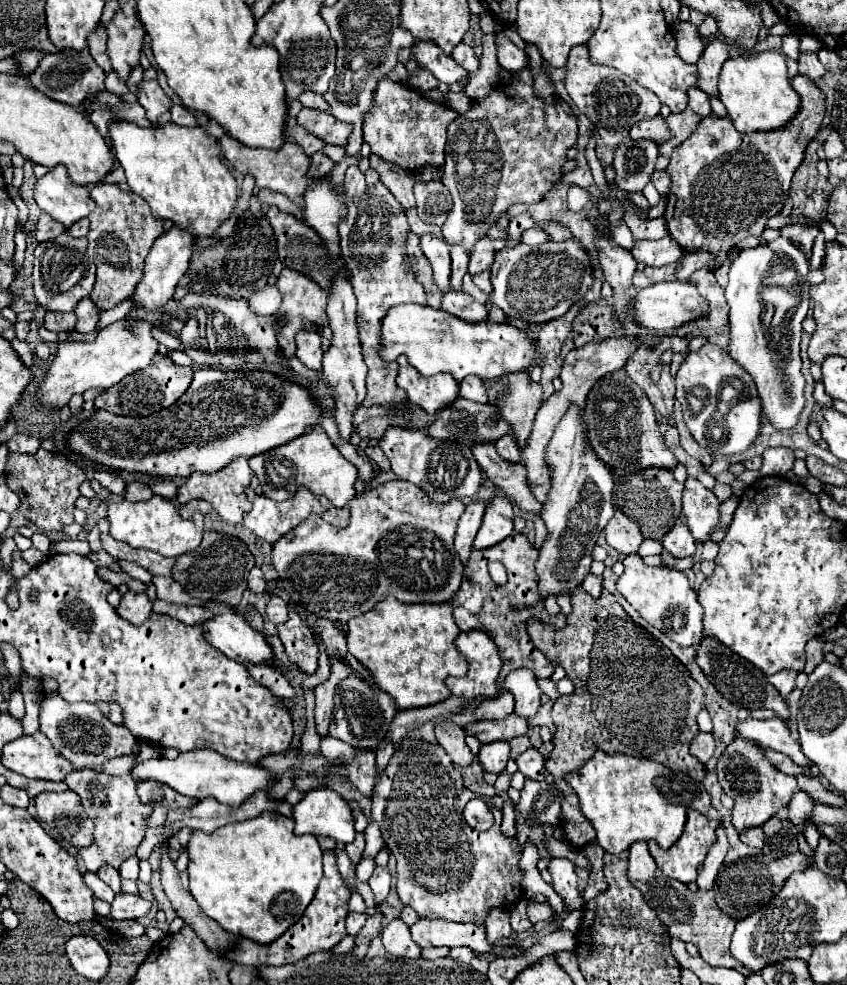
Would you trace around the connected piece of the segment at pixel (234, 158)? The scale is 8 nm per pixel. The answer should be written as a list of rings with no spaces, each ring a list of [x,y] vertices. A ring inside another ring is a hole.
[[[224,136],[218,140],[222,146],[222,154],[224,158],[240,172],[240,174],[250,174],[256,180],[258,188],[268,188],[272,192],[280,192],[284,194],[288,200],[292,200],[294,204],[298,204],[300,208],[304,208],[304,194],[310,188],[310,184],[318,178],[312,176],[308,172],[310,168],[310,158],[304,154],[304,150],[294,144],[294,142],[286,142],[280,150],[266,150],[266,148],[248,148],[240,142],[236,142],[232,136]]]

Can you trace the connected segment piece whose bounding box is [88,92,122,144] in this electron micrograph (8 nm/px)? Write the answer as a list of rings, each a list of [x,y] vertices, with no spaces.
[[[98,92],[96,96],[88,96],[88,100],[92,100],[92,114],[88,114],[88,120],[96,126],[100,136],[110,144],[108,122],[114,120],[114,114],[106,108],[106,104],[118,104],[122,100],[112,92]]]

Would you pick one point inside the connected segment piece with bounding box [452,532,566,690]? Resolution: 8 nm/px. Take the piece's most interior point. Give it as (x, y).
(479, 603)

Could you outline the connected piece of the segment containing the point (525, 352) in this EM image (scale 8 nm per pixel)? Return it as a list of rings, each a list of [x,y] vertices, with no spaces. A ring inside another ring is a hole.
[[[398,304],[390,308],[382,320],[380,358],[384,362],[394,362],[400,354],[406,354],[408,362],[422,376],[448,372],[456,382],[462,382],[470,374],[488,380],[506,372],[532,370],[538,364],[534,344],[528,340],[524,330],[518,330],[512,324],[470,324],[446,314],[444,310],[434,310],[420,304]]]

